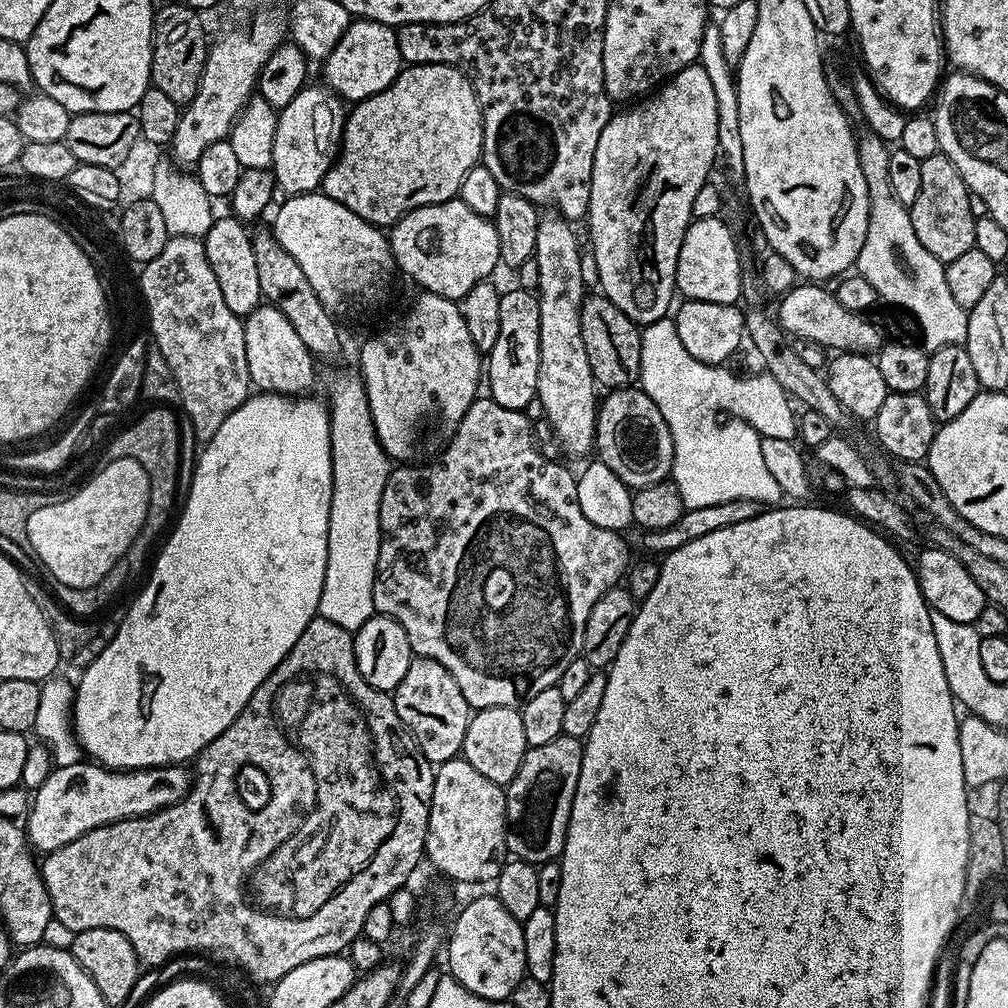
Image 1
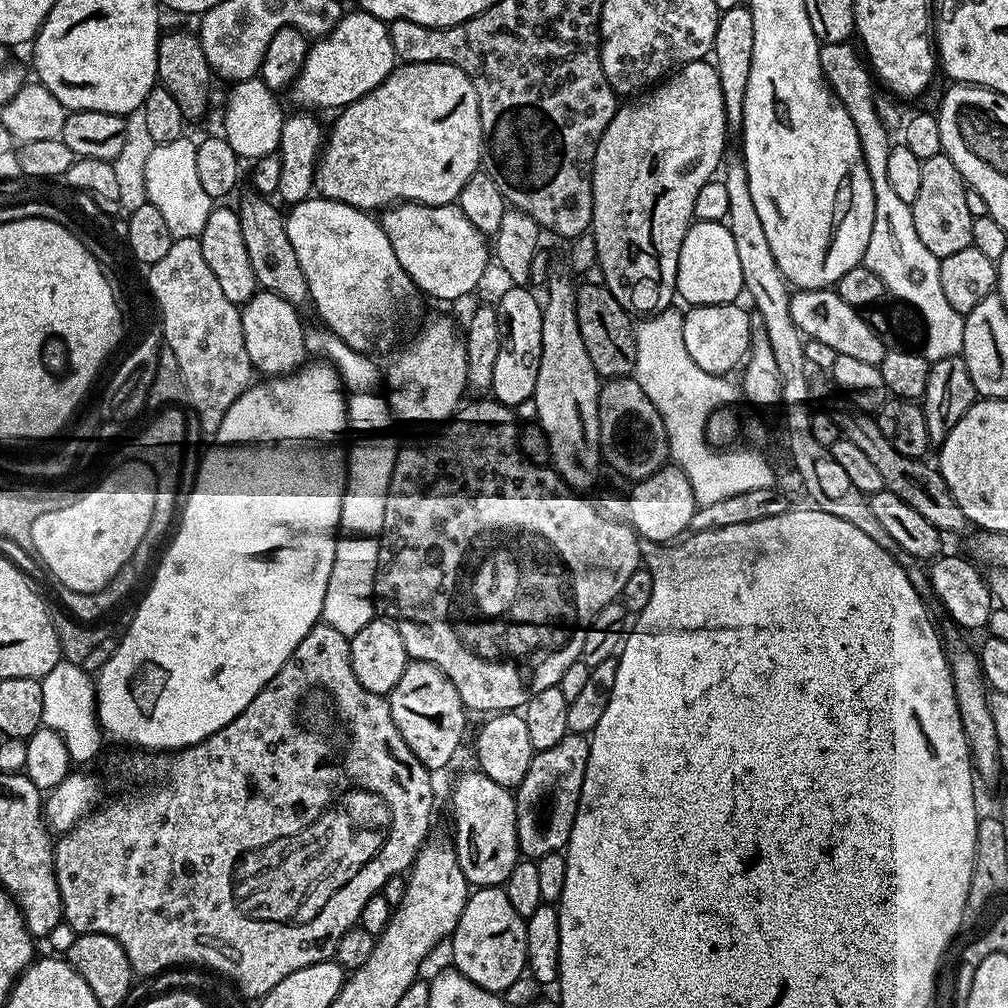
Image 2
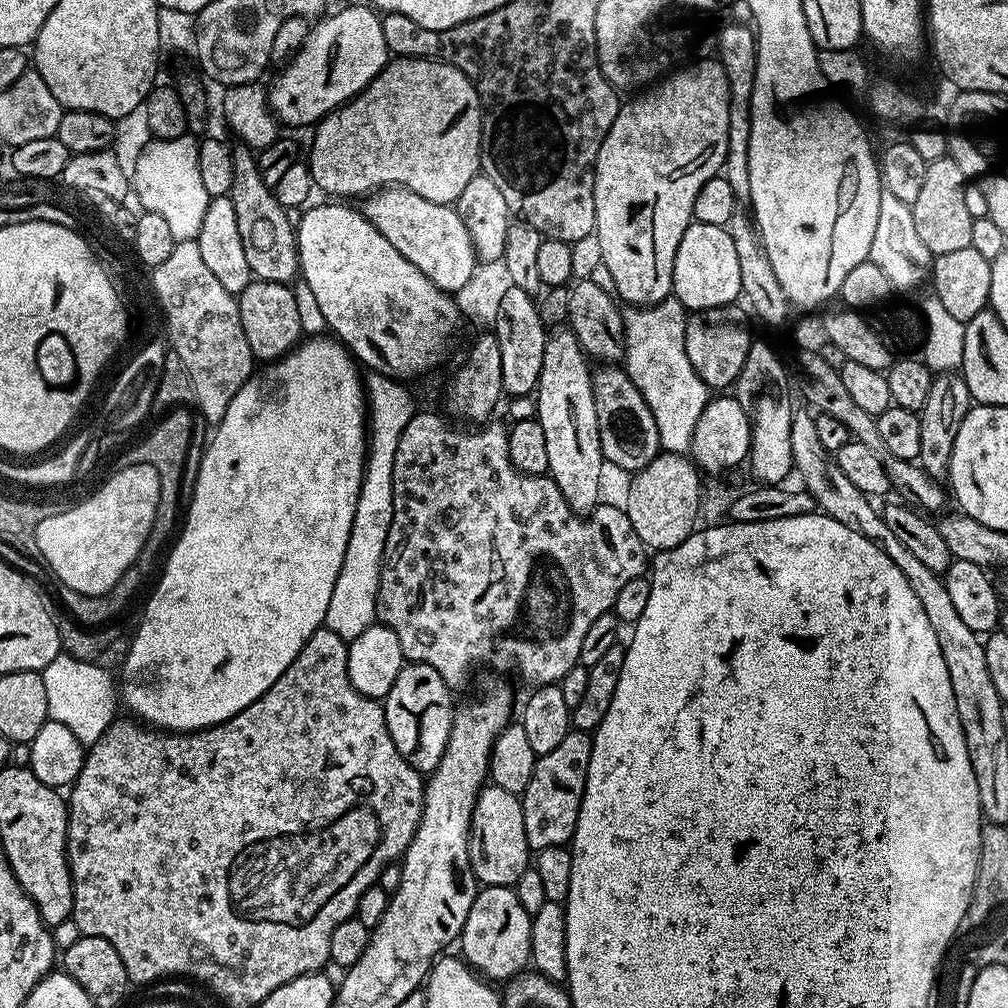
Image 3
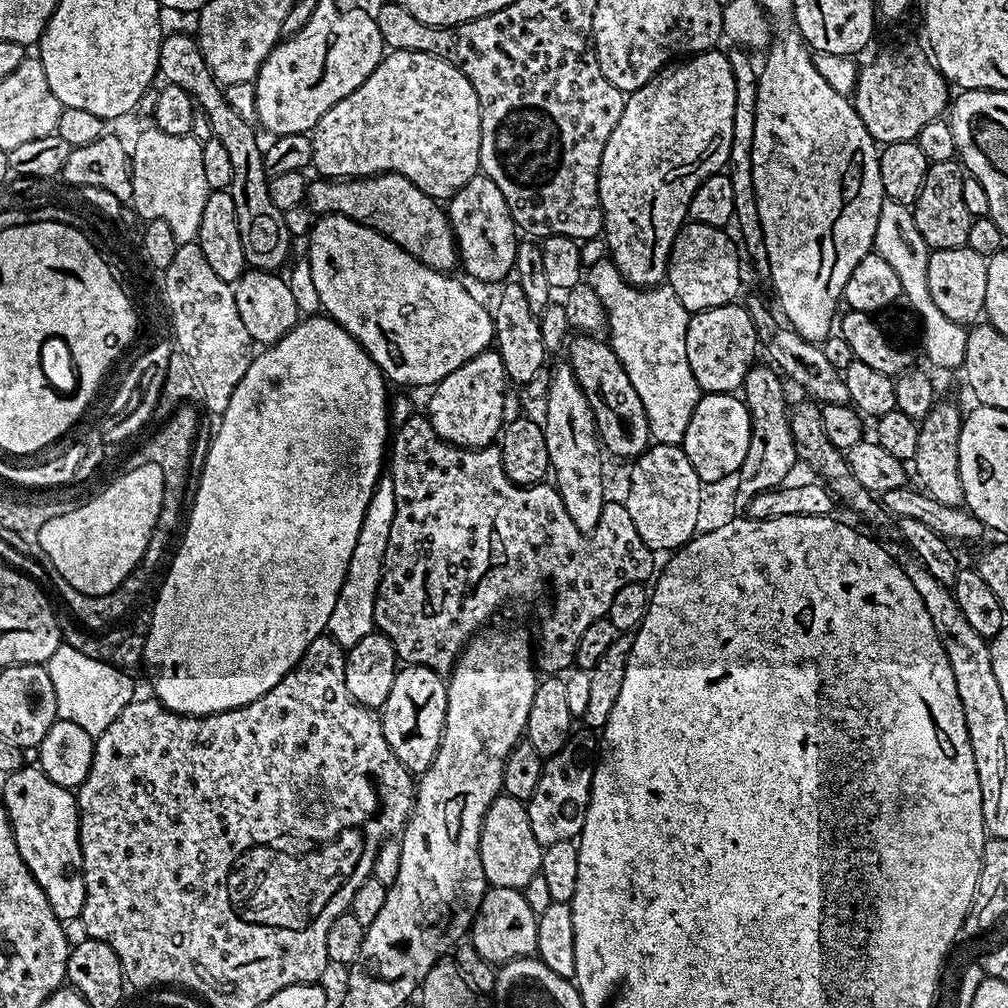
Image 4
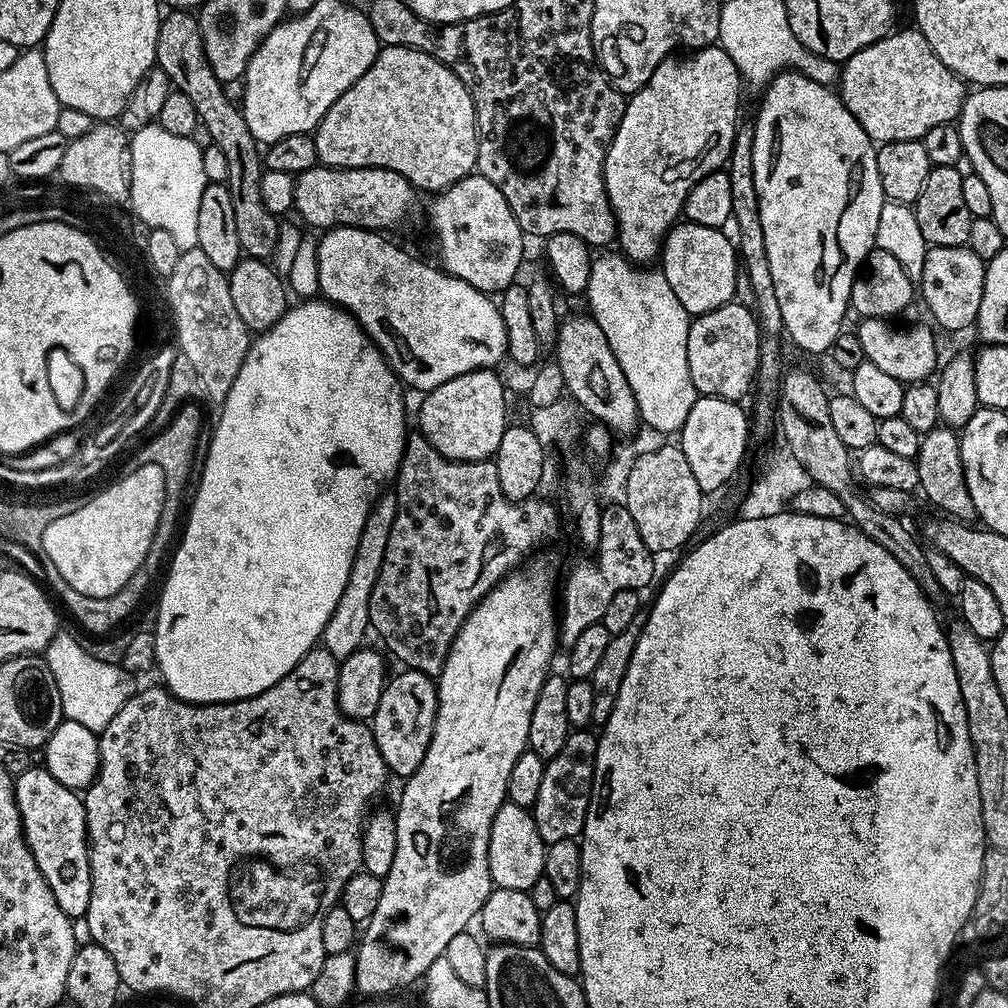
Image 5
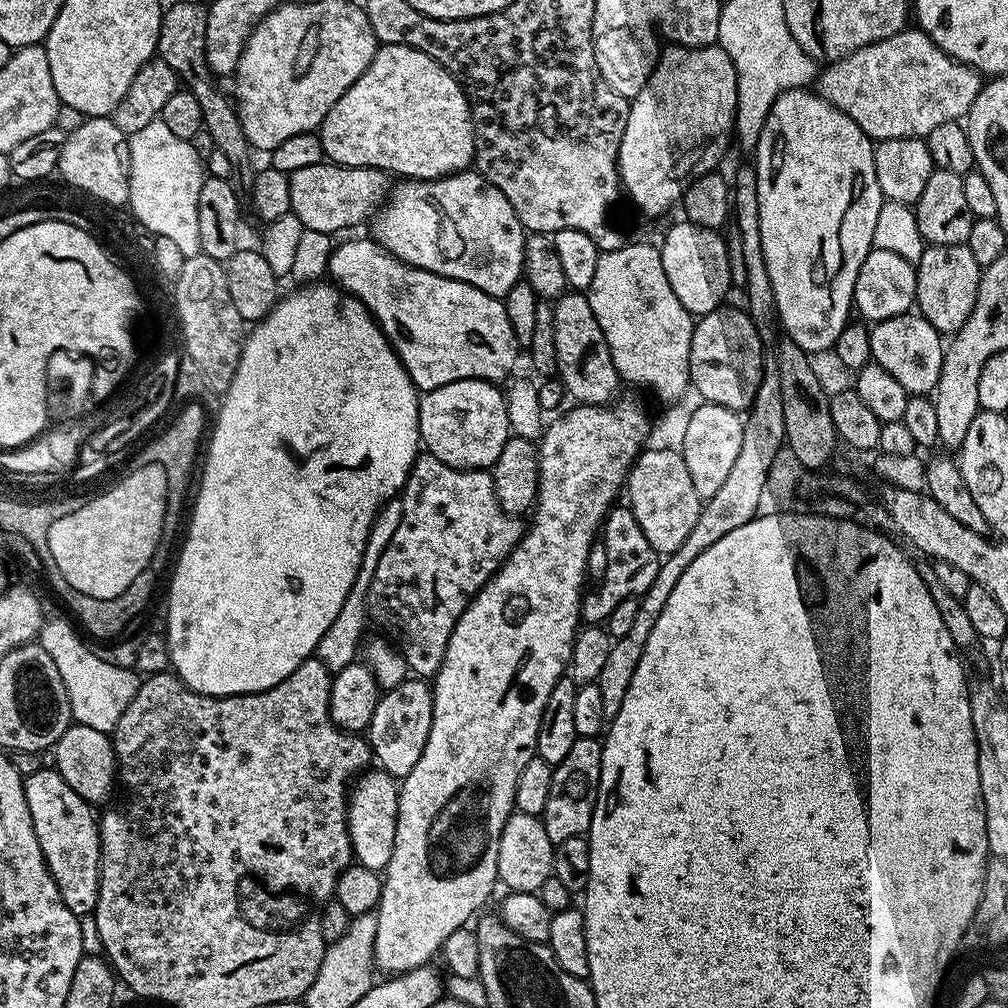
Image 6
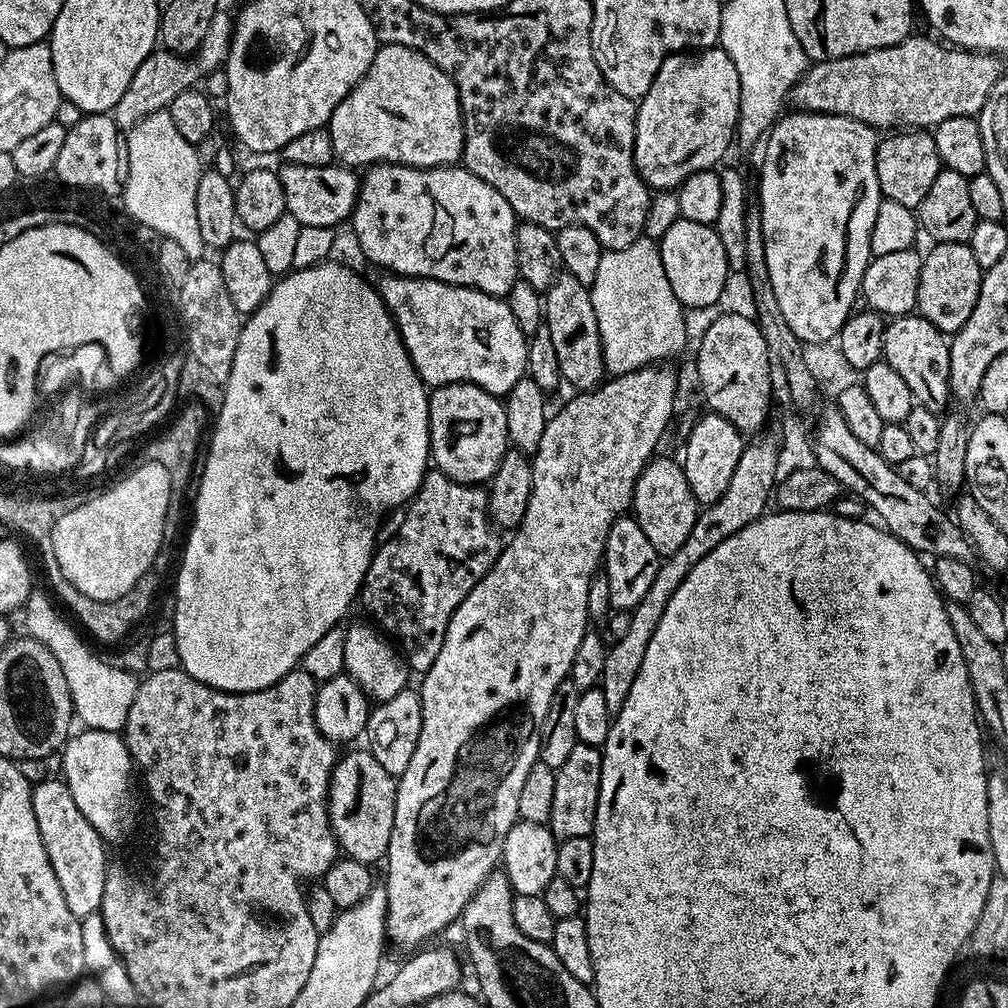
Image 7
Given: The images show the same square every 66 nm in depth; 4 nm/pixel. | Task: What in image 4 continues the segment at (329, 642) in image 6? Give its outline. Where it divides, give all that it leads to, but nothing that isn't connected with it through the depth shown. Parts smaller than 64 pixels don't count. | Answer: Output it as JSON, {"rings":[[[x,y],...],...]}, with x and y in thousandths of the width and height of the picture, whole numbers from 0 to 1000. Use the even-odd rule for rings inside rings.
{"rings":[[[381,470],[373,479],[367,502],[363,502],[359,526],[355,526],[355,538],[351,538],[351,550],[347,550],[347,562],[323,624],[324,630],[343,645],[359,637],[359,633],[371,625],[371,597],[377,571],[381,568],[381,551],[387,538],[387,518],[391,518],[391,478],[388,471]]]}

